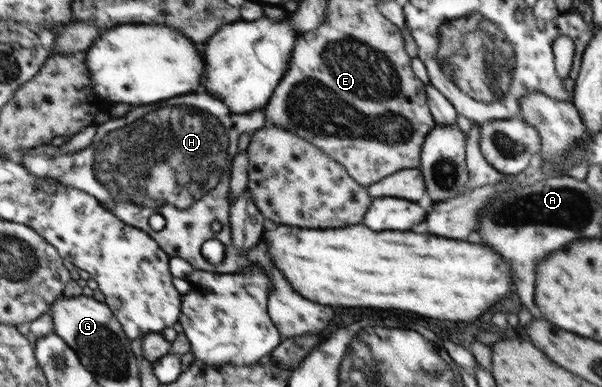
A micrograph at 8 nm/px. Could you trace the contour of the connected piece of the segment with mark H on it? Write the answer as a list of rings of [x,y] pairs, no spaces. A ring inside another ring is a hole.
[[[199,91],[146,107],[133,107],[123,117],[111,117],[98,125],[92,144],[82,151],[78,150],[78,153],[50,155],[33,151],[32,154],[24,154],[19,161],[30,171],[30,175],[50,181],[50,185],[60,183],[89,193],[90,197],[109,207],[120,221],[145,231],[155,239],[170,258],[185,259],[195,269],[240,273],[247,272],[251,267],[261,267],[273,284],[268,294],[267,310],[276,329],[286,337],[310,331],[316,333],[332,321],[332,307],[308,301],[292,289],[282,271],[270,259],[264,238],[260,238],[250,250],[240,250],[232,242],[230,234],[229,181],[234,156],[239,152],[238,139],[242,133],[253,133],[265,125],[264,109],[232,113],[224,101],[206,91]],[[153,213],[165,219],[165,226],[160,231],[155,231],[148,224]],[[208,239],[217,239],[224,244],[225,257],[219,265],[210,265],[202,256],[202,245]]]

